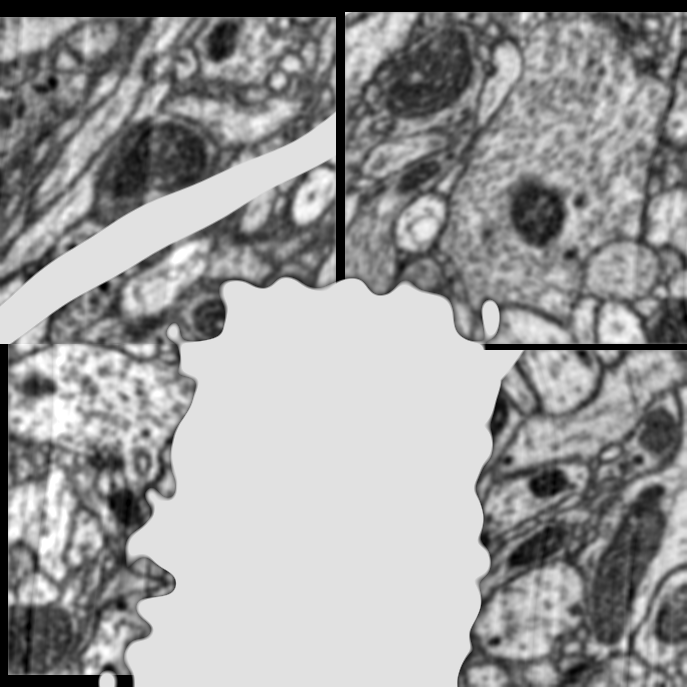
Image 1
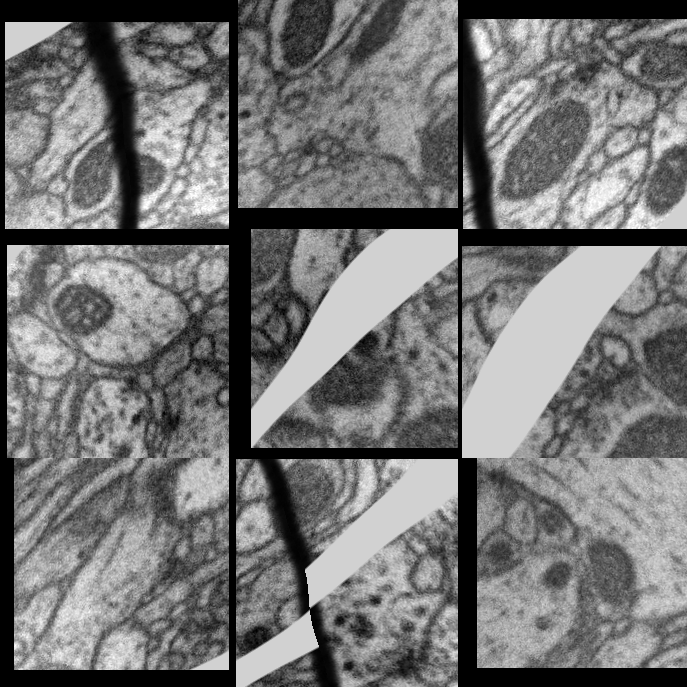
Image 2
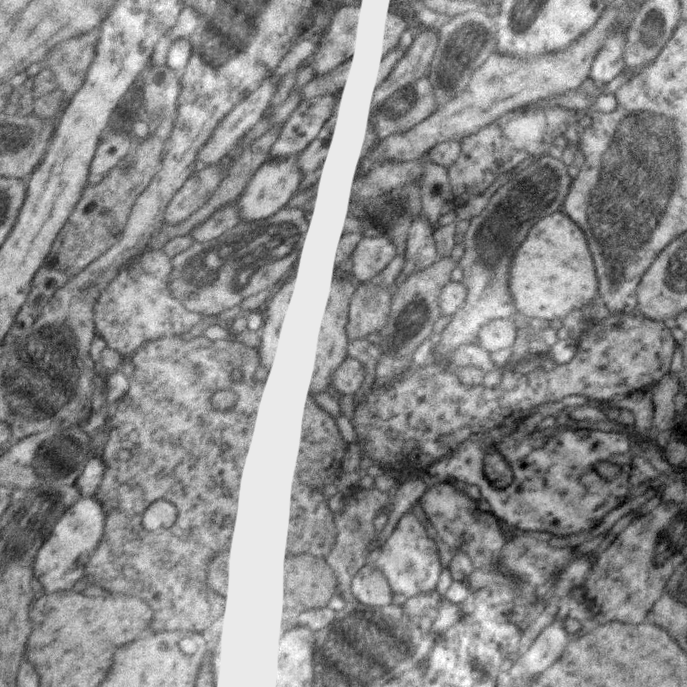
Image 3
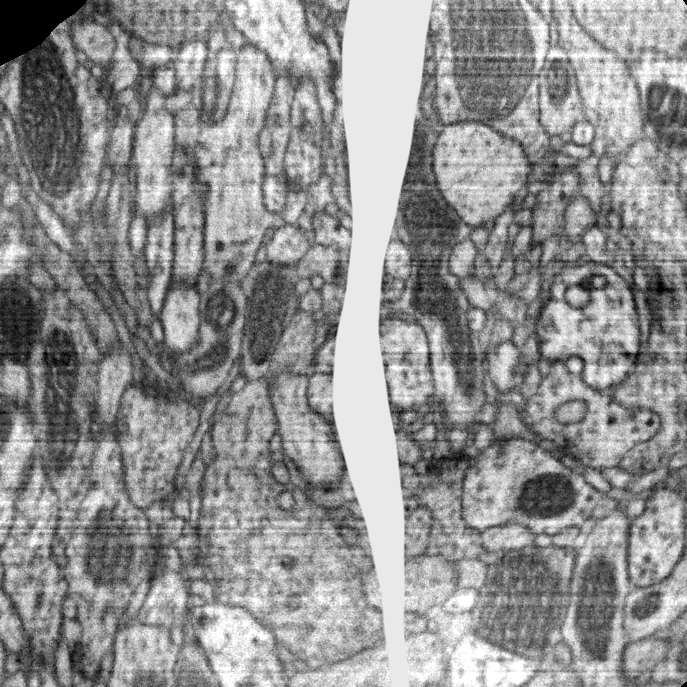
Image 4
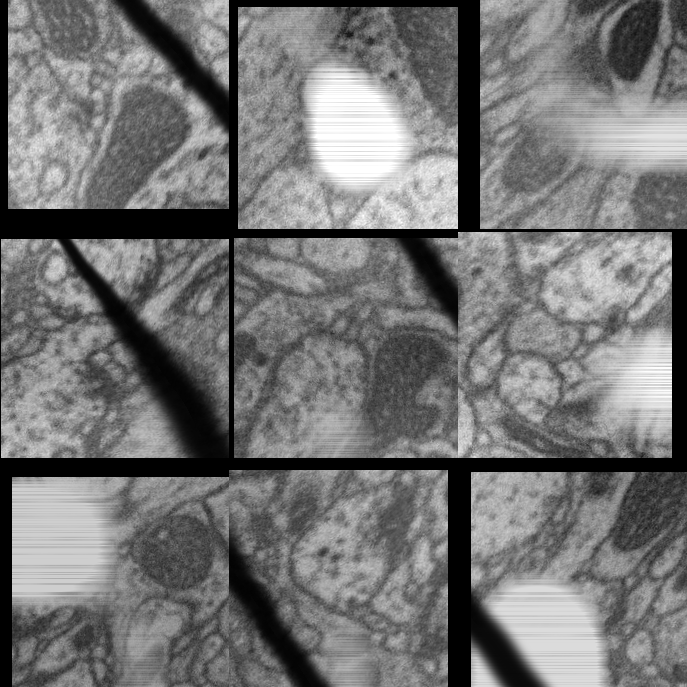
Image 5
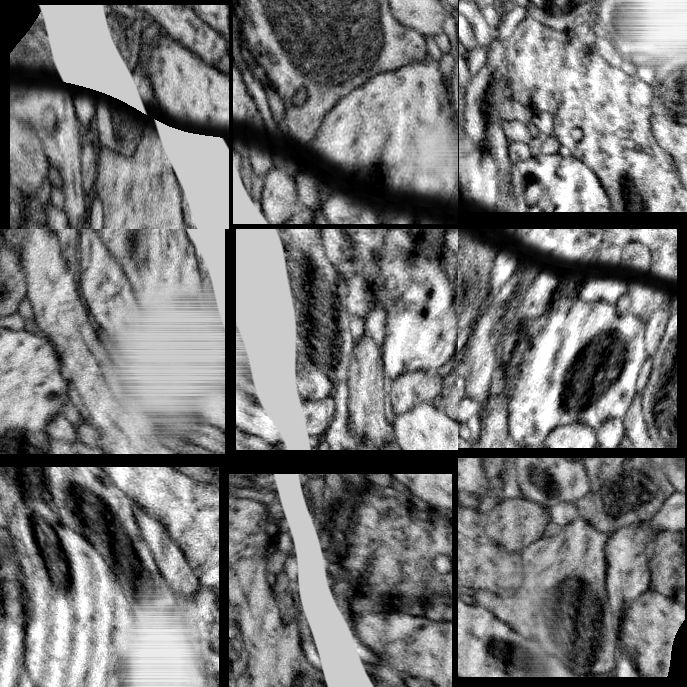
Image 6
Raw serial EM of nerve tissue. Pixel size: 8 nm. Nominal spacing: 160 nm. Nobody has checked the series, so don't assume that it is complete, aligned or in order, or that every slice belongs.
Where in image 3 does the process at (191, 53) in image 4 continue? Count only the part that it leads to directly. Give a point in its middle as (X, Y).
(333, 82)

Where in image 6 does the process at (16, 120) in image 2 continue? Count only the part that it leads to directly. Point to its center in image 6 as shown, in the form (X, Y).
(515, 522)

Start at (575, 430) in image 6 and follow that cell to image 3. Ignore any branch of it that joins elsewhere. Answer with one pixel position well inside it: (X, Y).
(371, 586)

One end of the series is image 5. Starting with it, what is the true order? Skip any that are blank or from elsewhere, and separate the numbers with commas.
5, 1, 3, 4, 6, 2

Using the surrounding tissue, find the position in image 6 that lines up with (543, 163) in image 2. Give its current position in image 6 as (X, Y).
(146, 262)

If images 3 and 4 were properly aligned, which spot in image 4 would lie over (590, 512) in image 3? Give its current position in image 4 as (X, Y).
(647, 334)

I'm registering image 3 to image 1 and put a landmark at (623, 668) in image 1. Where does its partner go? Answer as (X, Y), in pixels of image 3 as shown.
(629, 326)

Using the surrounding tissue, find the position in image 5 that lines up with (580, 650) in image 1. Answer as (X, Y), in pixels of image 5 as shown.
(551, 554)

